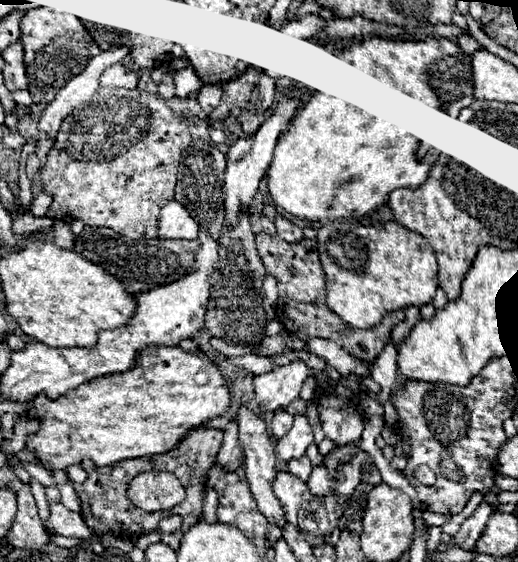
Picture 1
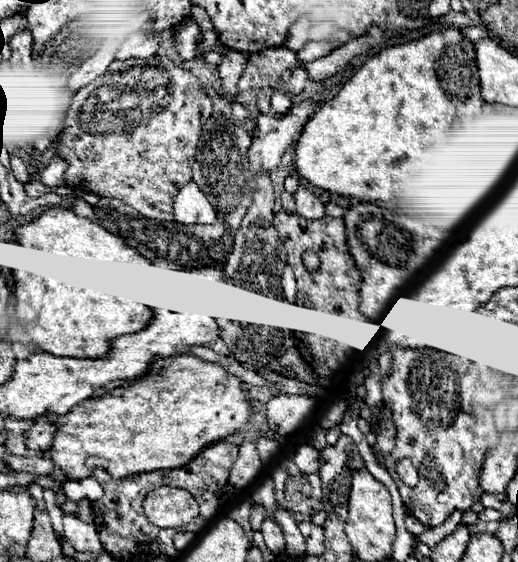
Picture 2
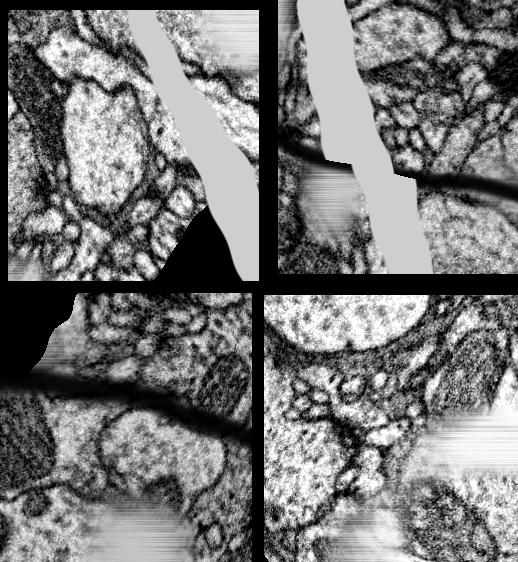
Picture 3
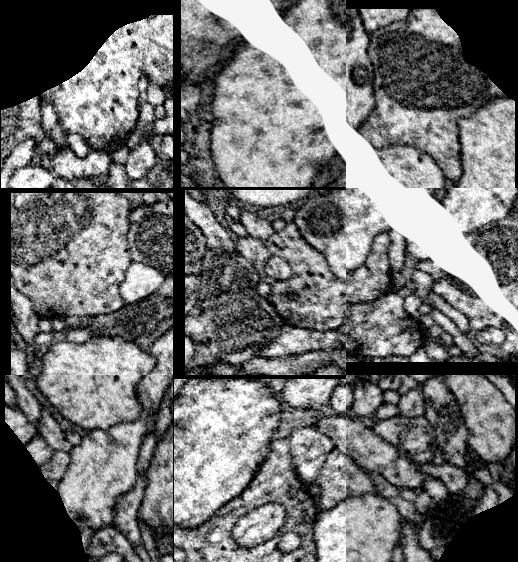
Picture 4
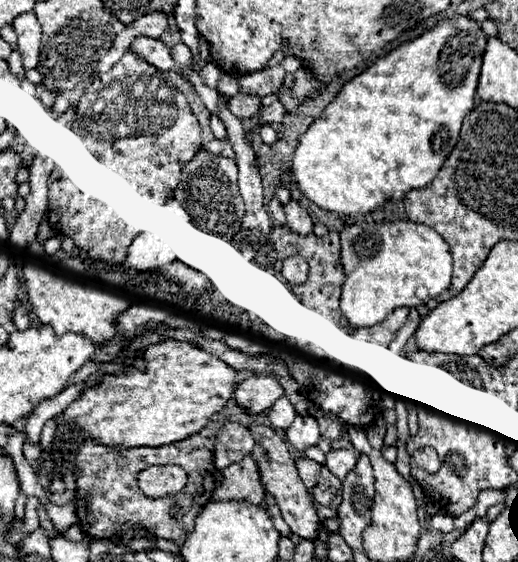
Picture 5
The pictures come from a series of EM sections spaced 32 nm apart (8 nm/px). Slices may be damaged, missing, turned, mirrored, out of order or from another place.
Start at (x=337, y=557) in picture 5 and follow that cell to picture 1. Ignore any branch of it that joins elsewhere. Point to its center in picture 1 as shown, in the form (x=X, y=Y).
(x=325, y=554)

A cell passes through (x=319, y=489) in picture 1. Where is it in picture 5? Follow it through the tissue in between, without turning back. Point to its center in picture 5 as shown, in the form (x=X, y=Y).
(x=340, y=462)

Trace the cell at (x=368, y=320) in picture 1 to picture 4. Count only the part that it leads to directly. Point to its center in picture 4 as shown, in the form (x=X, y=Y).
(x=357, y=200)

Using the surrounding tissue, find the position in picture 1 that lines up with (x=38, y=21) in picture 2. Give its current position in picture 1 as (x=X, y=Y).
(x=28, y=32)

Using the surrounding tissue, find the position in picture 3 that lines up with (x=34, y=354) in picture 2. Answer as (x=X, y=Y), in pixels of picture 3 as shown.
(x=157, y=148)

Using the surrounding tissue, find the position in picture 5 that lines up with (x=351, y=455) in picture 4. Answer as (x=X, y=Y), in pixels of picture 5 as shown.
(x=264, y=470)

